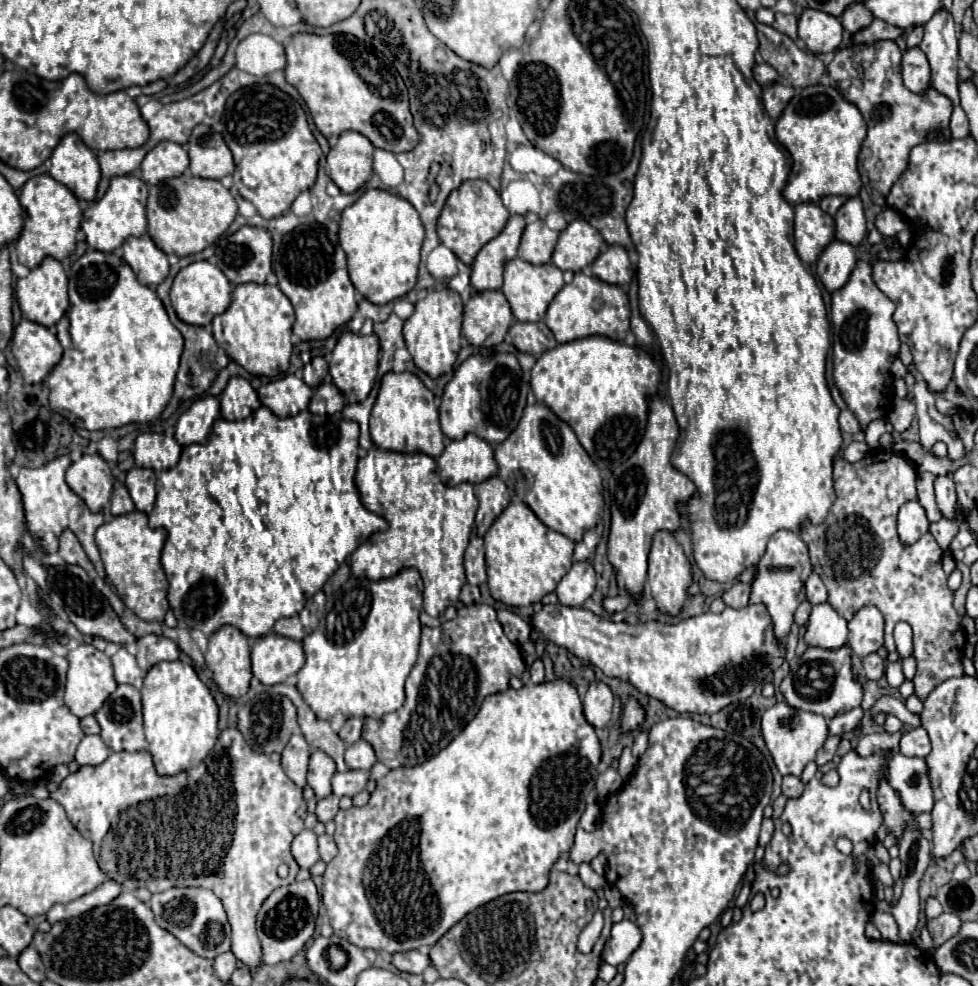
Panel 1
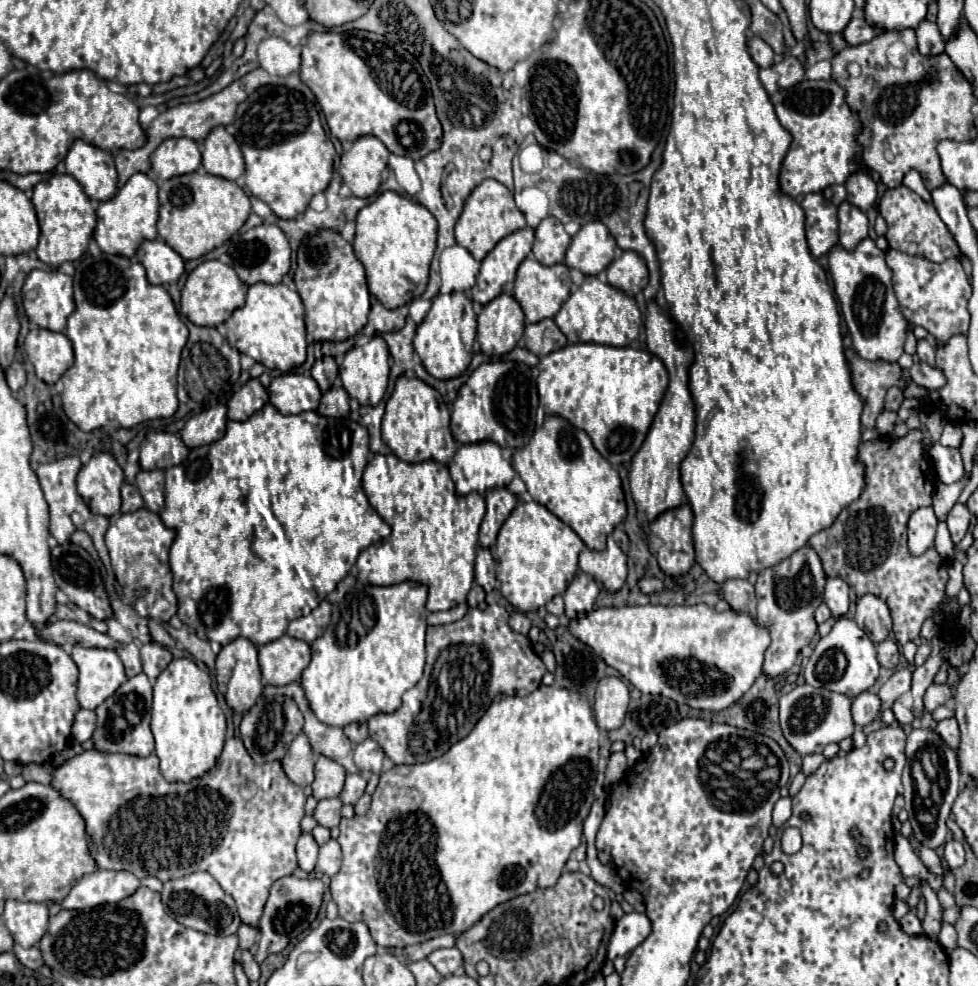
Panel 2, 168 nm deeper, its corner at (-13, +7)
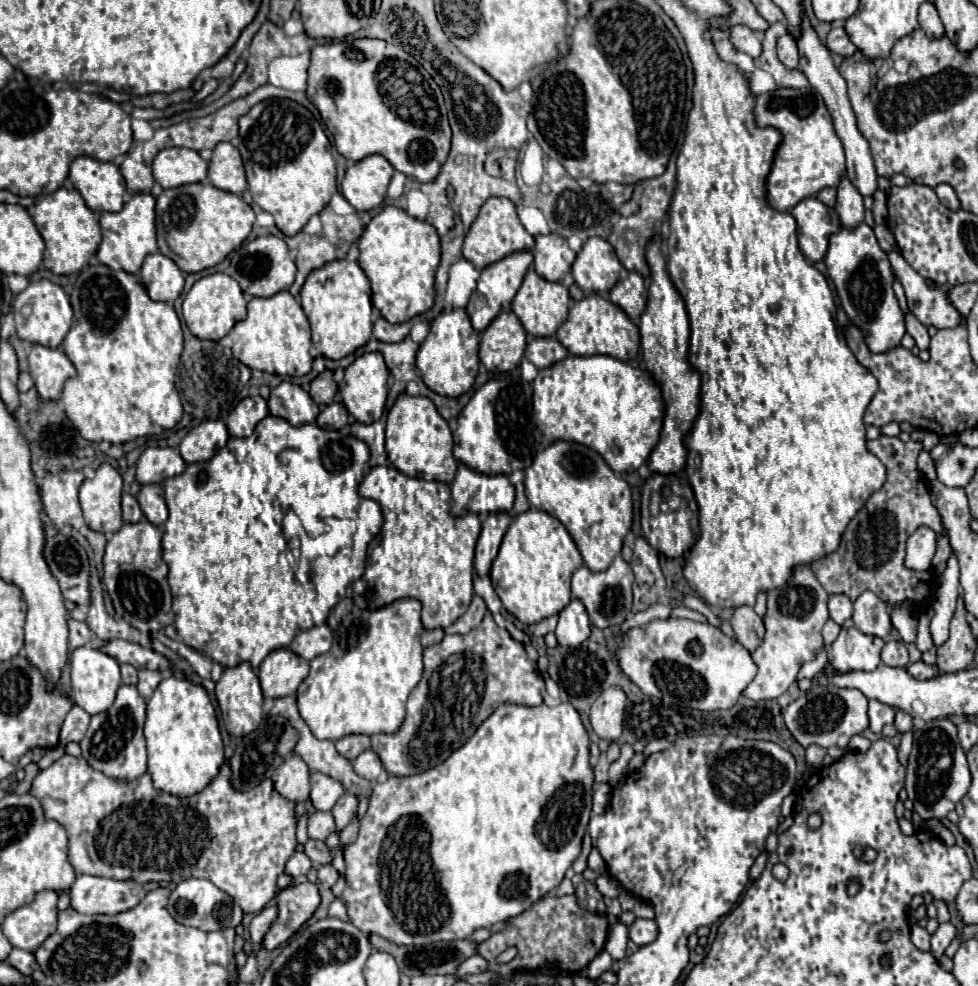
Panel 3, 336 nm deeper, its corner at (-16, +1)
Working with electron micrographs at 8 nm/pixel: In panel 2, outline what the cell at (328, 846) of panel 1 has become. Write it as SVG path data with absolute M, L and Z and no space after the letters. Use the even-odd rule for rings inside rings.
M329 840L319 850L317 870L327 874L327 876L335 876L339 872L339 866L341 866L341 848L339 848L339 842L337 840Z

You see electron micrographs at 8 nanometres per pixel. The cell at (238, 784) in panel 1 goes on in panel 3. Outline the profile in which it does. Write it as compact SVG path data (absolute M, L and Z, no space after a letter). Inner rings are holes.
M66 754L50 768L40 770L32 782L32 794L44 804L46 818L52 818L66 828L70 838L68 858L78 874L134 880L140 884L178 884L186 878L206 878L232 896L244 914L258 914L274 900L278 876L284 874L284 866L298 846L296 802L288 802L288 798L276 794L270 778L252 790L236 790L232 786L230 760L224 760L218 776L202 792L178 798L156 790L148 772L132 782L120 782L88 766L84 758Z

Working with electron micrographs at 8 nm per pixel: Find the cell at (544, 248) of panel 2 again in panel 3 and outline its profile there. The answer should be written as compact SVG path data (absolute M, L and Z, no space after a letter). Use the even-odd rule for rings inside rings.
M540 234L536 236L534 268L536 272L550 282L560 282L572 268L576 254L570 250L566 238L558 234Z

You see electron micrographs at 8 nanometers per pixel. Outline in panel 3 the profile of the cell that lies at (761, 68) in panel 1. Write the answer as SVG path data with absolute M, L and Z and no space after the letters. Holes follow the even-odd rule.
M734 26L730 30L730 40L738 50L746 52L752 58L758 58L762 54L762 44L760 44L758 36L748 26Z

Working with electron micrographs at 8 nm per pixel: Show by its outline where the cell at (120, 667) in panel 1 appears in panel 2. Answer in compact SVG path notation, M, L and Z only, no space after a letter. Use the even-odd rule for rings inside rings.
M135 642L131 644L125 644L125 648L121 648L119 652L119 658L125 666L125 674L131 678L131 676L137 676L143 668L141 668L141 658L139 658L139 646Z

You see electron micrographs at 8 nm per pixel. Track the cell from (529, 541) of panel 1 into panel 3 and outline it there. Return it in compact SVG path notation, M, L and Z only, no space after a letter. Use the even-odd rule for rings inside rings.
M526 510L514 518L504 534L490 578L504 608L520 622L536 624L542 618L558 614L570 602L570 578L582 564L580 550L558 518L542 510Z

